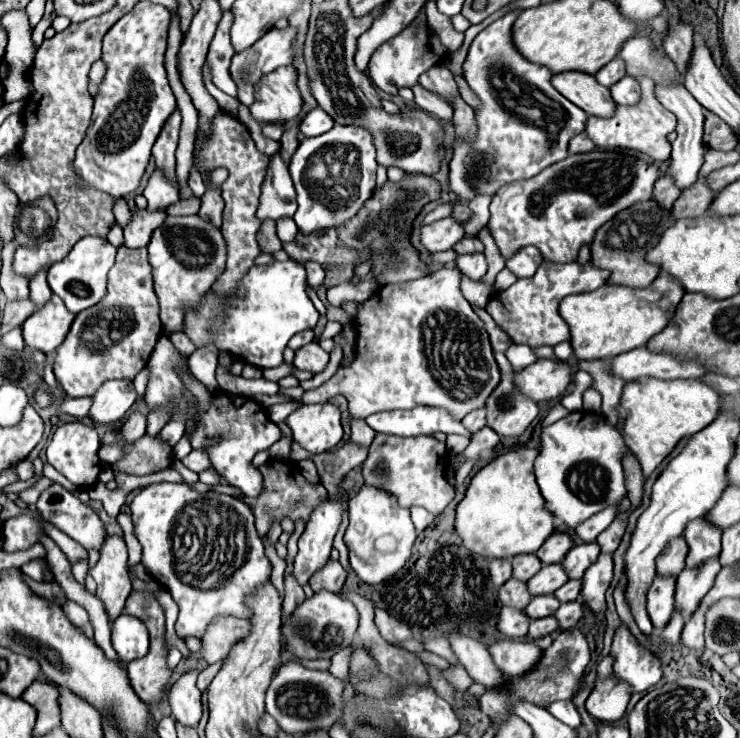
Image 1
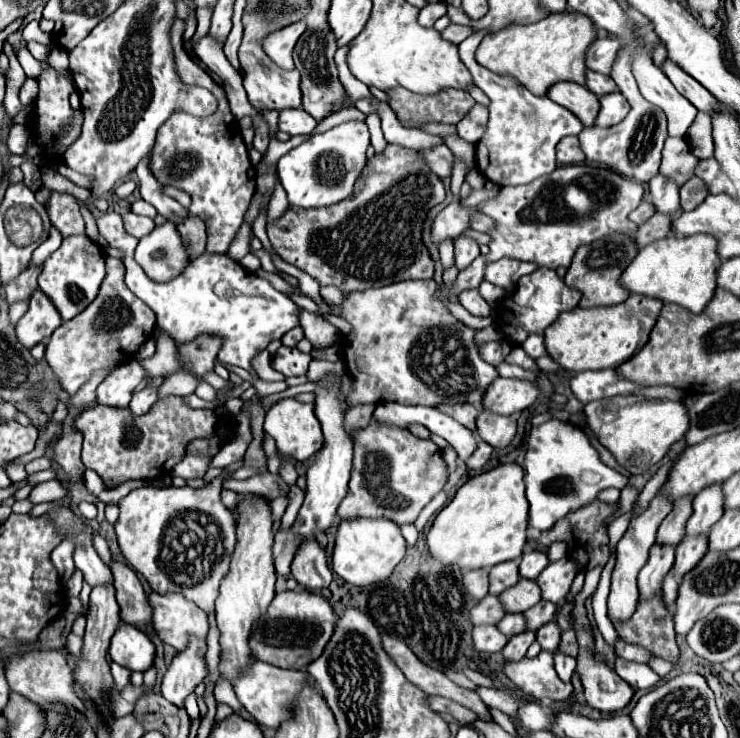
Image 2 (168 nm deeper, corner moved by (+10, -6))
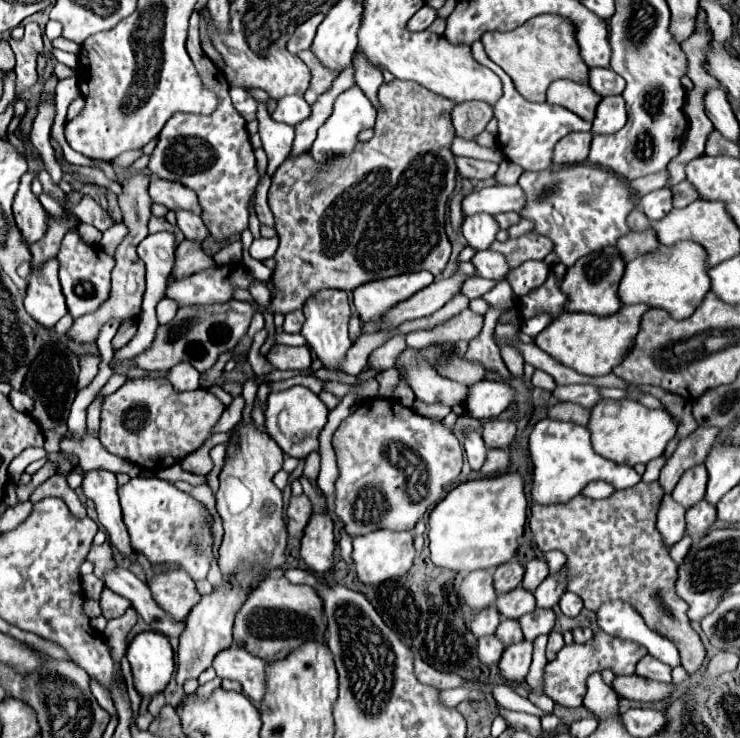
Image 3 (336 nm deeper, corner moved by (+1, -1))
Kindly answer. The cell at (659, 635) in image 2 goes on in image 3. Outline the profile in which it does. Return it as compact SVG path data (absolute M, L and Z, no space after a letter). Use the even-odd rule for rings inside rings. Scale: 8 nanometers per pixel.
M655 480L617 490L603 500L579 494L567 504L533 504L529 526L541 552L561 550L567 556L563 566L567 590L575 592L587 610L599 608L603 600L627 600L651 630L669 638L677 646L683 668L693 676L701 670L707 652L699 634L689 624L685 614L687 604L675 592L677 564L671 560L655 526L661 496L663 488Z

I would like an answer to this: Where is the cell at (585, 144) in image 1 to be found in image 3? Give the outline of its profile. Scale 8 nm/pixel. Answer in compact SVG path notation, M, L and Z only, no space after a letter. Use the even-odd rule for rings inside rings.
M571 132L563 136L555 148L553 148L553 164L579 164L587 160L589 144L591 144L591 132Z

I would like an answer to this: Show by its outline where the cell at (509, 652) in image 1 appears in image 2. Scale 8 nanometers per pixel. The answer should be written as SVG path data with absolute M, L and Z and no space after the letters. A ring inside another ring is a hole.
M540 651L536 657L508 661L502 667L504 675L526 695L534 699L566 701L572 695L572 683L562 683L554 671L550 651Z

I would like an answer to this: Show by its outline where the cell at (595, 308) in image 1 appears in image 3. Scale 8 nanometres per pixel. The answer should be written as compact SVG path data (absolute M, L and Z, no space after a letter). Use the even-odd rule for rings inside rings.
M643 304L633 306L621 306L619 312L607 318L597 318L593 314L571 314L563 312L559 314L543 332L535 336L535 344L547 352L553 360L559 364L573 368L579 374L585 376L605 376L609 374L617 364L623 362L625 354L629 352L637 330L639 330L639 318L649 308Z

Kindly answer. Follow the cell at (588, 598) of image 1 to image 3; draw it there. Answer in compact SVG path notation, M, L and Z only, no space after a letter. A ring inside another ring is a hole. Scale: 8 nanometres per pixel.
M631 674L631 676L617 676L615 682L615 692L621 696L621 698L627 698L627 700L635 700L635 702L661 702L665 698L669 698L675 690L673 684L663 684L663 682L655 682L655 680L647 680L647 678L641 678L637 674Z

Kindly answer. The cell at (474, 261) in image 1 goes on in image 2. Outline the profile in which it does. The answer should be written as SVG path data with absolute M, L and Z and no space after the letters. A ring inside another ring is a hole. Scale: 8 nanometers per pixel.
M458 237L454 243L454 257L456 257L456 267L458 271L466 269L476 257L480 255L480 249L474 241L470 241L468 237Z

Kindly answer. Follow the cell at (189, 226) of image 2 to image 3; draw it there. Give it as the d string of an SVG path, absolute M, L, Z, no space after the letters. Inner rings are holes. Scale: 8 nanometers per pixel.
M183 240L183 244L179 244L175 250L175 268L171 270L171 280L181 280L183 276L191 276L213 266L215 262L201 250L199 242Z

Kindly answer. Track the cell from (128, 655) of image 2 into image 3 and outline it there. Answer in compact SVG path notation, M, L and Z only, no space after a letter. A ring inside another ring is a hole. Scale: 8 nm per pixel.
M157 632L137 634L127 648L127 660L131 664L135 690L141 698L151 700L163 692L175 672L171 644Z

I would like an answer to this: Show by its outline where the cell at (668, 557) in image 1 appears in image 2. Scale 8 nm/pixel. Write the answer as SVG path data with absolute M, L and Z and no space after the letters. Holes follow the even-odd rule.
M682 501L682 505L674 505L674 509L668 513L668 517L662 521L658 535L656 535L656 543L658 545L678 545L684 539L684 525L688 521L692 513L692 503L690 501Z

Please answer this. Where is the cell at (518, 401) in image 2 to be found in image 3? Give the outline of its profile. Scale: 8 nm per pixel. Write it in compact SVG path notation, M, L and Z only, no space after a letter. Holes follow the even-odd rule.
M483 380L469 386L463 402L465 412L475 420L497 418L515 400L515 390L505 380Z

